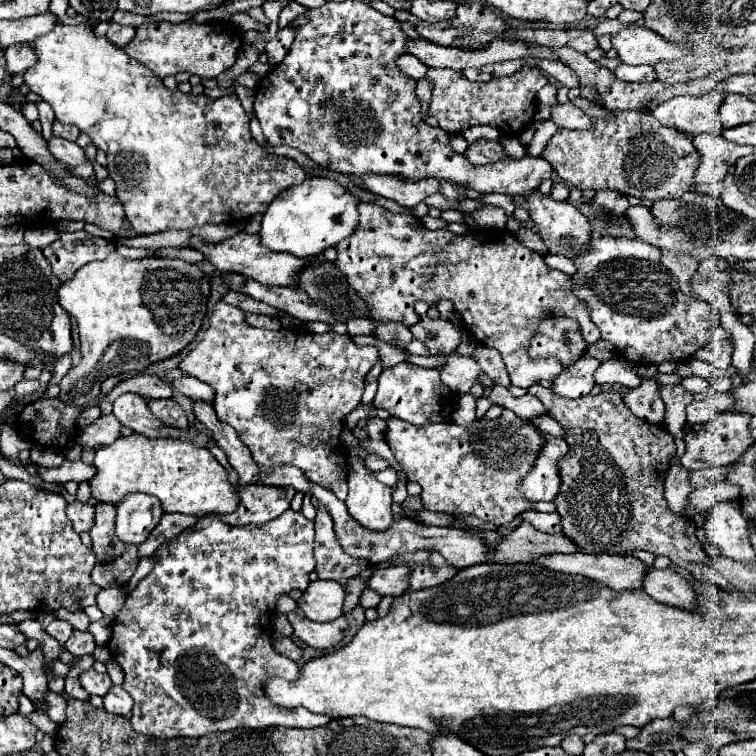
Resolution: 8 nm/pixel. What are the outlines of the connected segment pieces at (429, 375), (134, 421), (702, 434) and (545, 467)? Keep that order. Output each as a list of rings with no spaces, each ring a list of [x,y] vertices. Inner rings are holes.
[[[401,362],[381,372],[373,404],[377,408],[387,410],[395,418],[407,420],[415,426],[423,426],[429,422],[449,422],[451,420],[449,414],[453,410],[453,398],[455,396],[451,394],[451,390],[441,382],[439,370],[429,370],[409,362]]]
[[[123,394],[117,398],[117,402],[113,402],[113,416],[127,428],[131,428],[133,432],[145,434],[149,438],[159,438],[159,436],[167,436],[167,438],[183,438],[189,440],[195,446],[205,446],[207,436],[195,432],[193,428],[189,428],[187,432],[179,432],[173,428],[167,428],[165,424],[159,424],[159,420],[155,420],[155,416],[151,416],[147,402],[137,396],[137,394]]]
[[[727,412],[717,416],[715,420],[707,424],[685,424],[685,454],[681,456],[681,466],[687,470],[703,470],[711,466],[727,466],[735,462],[745,448],[751,446],[751,434],[749,434],[749,418],[747,414],[739,412]]]
[[[539,432],[543,438],[543,446],[539,450],[539,456],[533,464],[533,468],[523,476],[519,484],[519,492],[525,500],[537,502],[537,500],[553,500],[559,492],[559,474],[557,474],[557,462],[559,456],[567,454],[567,444],[563,438]]]

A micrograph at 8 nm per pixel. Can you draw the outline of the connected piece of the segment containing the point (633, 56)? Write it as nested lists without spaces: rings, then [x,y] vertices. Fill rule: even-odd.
[[[627,26],[621,32],[611,34],[611,44],[625,64],[655,64],[659,60],[675,60],[687,54],[687,46],[673,46],[663,42],[659,34],[649,28]]]

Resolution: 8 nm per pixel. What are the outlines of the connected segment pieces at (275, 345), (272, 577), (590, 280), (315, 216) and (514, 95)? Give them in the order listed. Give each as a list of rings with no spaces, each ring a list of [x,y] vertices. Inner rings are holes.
[[[217,302],[209,328],[203,340],[197,342],[187,356],[181,358],[179,370],[187,372],[201,382],[207,382],[215,390],[213,408],[217,418],[235,428],[241,442],[251,450],[257,464],[293,464],[299,466],[307,478],[323,488],[331,490],[339,500],[347,498],[347,454],[339,440],[343,432],[343,418],[355,410],[363,396],[365,374],[381,360],[375,346],[357,346],[347,334],[303,334],[287,328],[259,330],[245,320],[245,312]]]
[[[287,510],[283,516],[279,516],[279,520],[271,520],[271,524],[263,524],[263,528],[231,528],[227,524],[223,524],[221,520],[215,520],[213,514],[203,516],[203,520],[199,520],[195,526],[183,530],[179,536],[167,540],[167,544],[163,544],[157,552],[155,552],[155,566],[153,570],[139,580],[139,584],[127,594],[125,604],[119,612],[119,616],[115,618],[113,624],[113,636],[107,644],[113,660],[123,668],[125,672],[125,682],[123,688],[131,694],[131,698],[135,700],[133,706],[133,716],[131,716],[131,724],[135,728],[135,732],[145,734],[145,736],[153,736],[153,738],[179,738],[179,736],[189,736],[189,738],[201,738],[205,734],[211,732],[225,732],[225,730],[235,730],[235,728],[267,728],[267,726],[289,726],[289,728],[317,728],[323,726],[331,720],[331,716],[319,716],[313,712],[307,712],[305,708],[295,708],[295,710],[285,710],[285,708],[275,708],[261,692],[263,682],[269,676],[281,676],[285,680],[297,680],[299,676],[299,668],[293,660],[277,654],[271,646],[271,614],[275,612],[275,602],[277,596],[283,592],[291,592],[291,590],[301,590],[305,592],[305,588],[309,586],[309,574],[315,570],[315,558],[313,558],[313,522],[307,520],[301,512],[293,512]]]
[[[593,236],[587,244],[587,250],[575,256],[577,272],[571,276],[573,294],[587,306],[593,324],[601,332],[601,340],[607,340],[615,346],[617,356],[633,364],[661,364],[665,360],[683,362],[689,360],[703,344],[711,340],[729,338],[721,326],[717,310],[701,300],[695,300],[681,292],[677,278],[663,266],[661,250],[635,238],[611,238],[611,236]]]
[[[307,178],[299,186],[281,192],[265,210],[259,230],[261,244],[273,252],[289,252],[297,258],[321,254],[325,248],[335,246],[347,238],[359,222],[359,198],[349,194],[343,186],[327,178]]]
[[[429,68],[425,78],[433,82],[429,116],[437,118],[439,126],[449,134],[461,134],[475,124],[491,124],[505,134],[519,134],[531,124],[537,112],[537,90],[547,84],[547,76],[539,68],[521,68],[519,72],[495,78],[491,82],[469,82],[461,72],[447,68]]]

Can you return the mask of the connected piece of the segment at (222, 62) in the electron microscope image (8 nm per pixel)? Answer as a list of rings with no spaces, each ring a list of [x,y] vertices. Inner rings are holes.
[[[149,22],[137,28],[135,38],[127,48],[123,48],[131,58],[147,66],[157,78],[175,76],[179,72],[197,74],[199,78],[217,78],[221,72],[235,64],[241,40],[223,32],[209,24],[195,24],[195,22]]]

